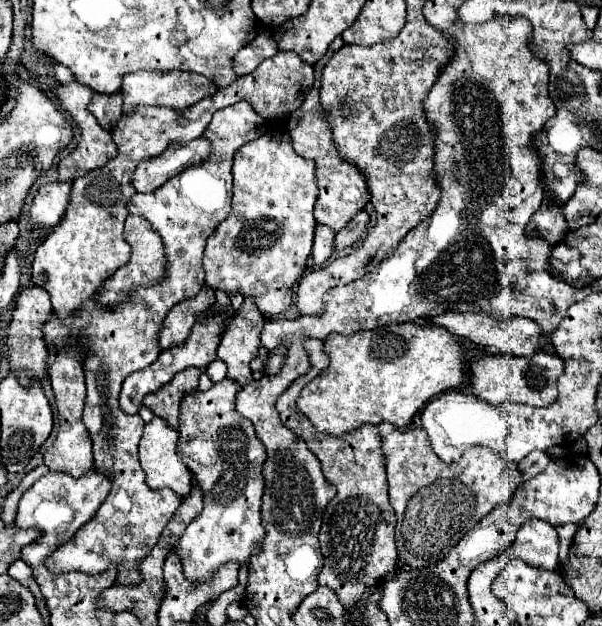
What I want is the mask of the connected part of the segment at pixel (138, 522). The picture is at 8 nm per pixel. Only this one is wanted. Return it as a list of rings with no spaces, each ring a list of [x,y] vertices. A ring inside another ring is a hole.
[[[237,102],[237,104],[231,104],[227,108],[217,110],[213,114],[205,134],[203,134],[205,138],[211,140],[211,148],[213,148],[211,156],[203,164],[179,172],[175,178],[171,178],[165,186],[157,188],[155,192],[135,194],[133,200],[129,202],[129,214],[139,214],[147,218],[149,223],[163,238],[163,246],[165,246],[165,276],[159,282],[155,282],[155,284],[135,288],[115,308],[101,306],[99,294],[101,294],[103,288],[99,288],[95,292],[95,296],[91,296],[89,300],[83,302],[81,310],[73,312],[67,318],[59,318],[53,312],[49,316],[49,320],[45,322],[45,326],[43,326],[45,344],[47,344],[51,354],[57,354],[61,348],[77,346],[77,344],[83,350],[83,370],[85,370],[85,380],[87,380],[87,402],[85,402],[85,410],[83,410],[83,424],[87,426],[91,442],[93,442],[95,470],[111,480],[111,492],[109,492],[107,500],[101,504],[101,508],[97,510],[95,518],[89,520],[85,526],[81,526],[77,530],[77,534],[71,538],[71,542],[63,544],[61,548],[57,548],[47,558],[45,564],[57,574],[73,572],[73,570],[79,570],[79,572],[85,572],[85,574],[99,574],[107,566],[115,564],[117,566],[117,584],[135,584],[137,580],[141,580],[141,576],[137,572],[137,564],[157,544],[165,524],[169,522],[169,518],[173,516],[173,512],[181,504],[181,498],[173,490],[167,490],[167,488],[165,490],[153,490],[153,488],[149,488],[145,484],[147,482],[145,480],[145,472],[143,472],[143,468],[139,464],[139,458],[137,458],[137,444],[139,444],[139,438],[143,434],[145,422],[141,420],[139,414],[131,416],[131,414],[125,414],[119,408],[119,392],[121,392],[123,380],[131,372],[151,366],[157,360],[157,356],[161,354],[161,350],[157,346],[157,336],[159,336],[159,328],[161,328],[161,322],[165,318],[165,312],[169,312],[169,308],[173,308],[181,300],[195,296],[201,290],[201,286],[205,284],[205,272],[203,272],[203,266],[201,266],[205,240],[211,236],[211,232],[217,228],[217,224],[223,222],[231,214],[231,192],[233,192],[231,166],[233,166],[233,156],[243,144],[263,136],[265,132],[267,132],[267,120],[257,116],[257,112],[253,112],[253,108],[247,102]]]

